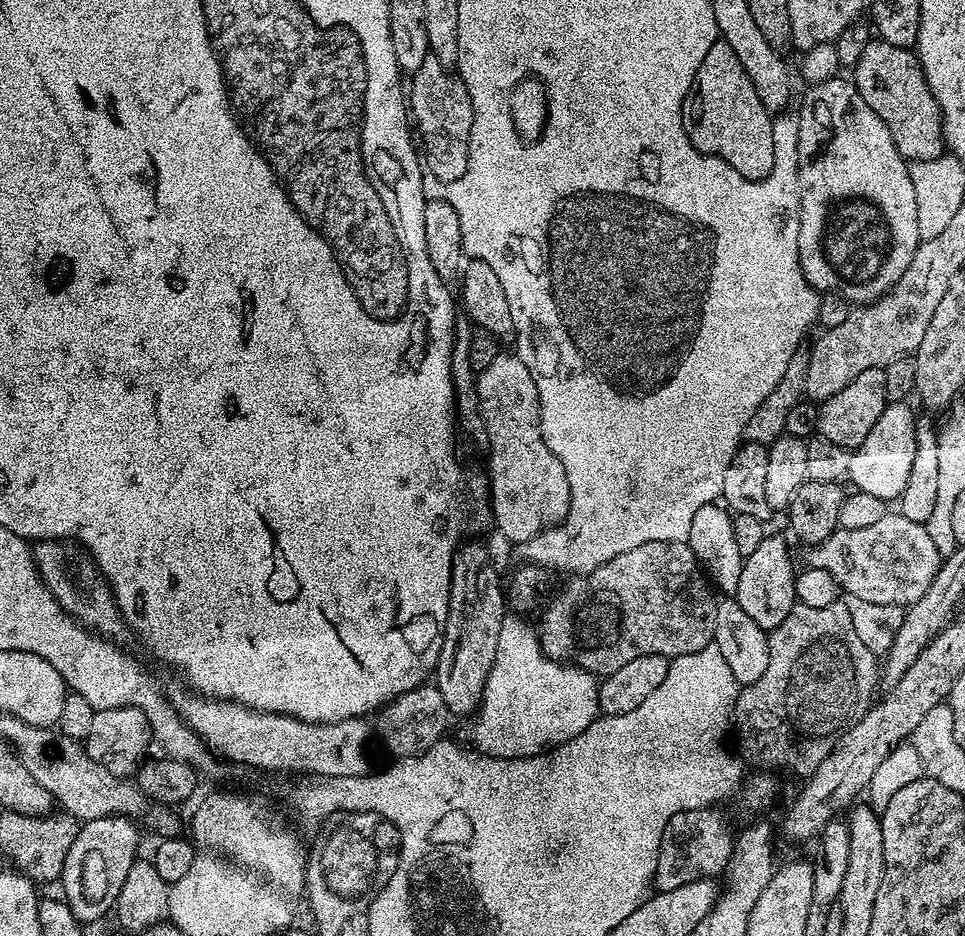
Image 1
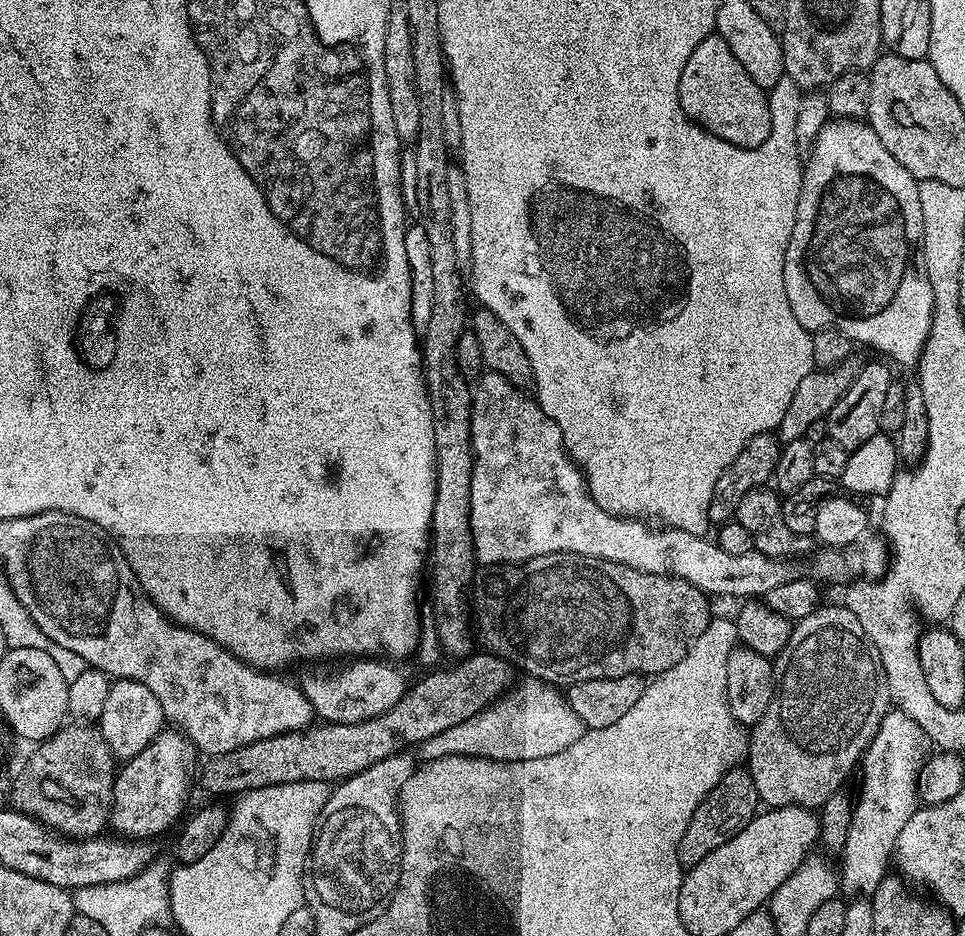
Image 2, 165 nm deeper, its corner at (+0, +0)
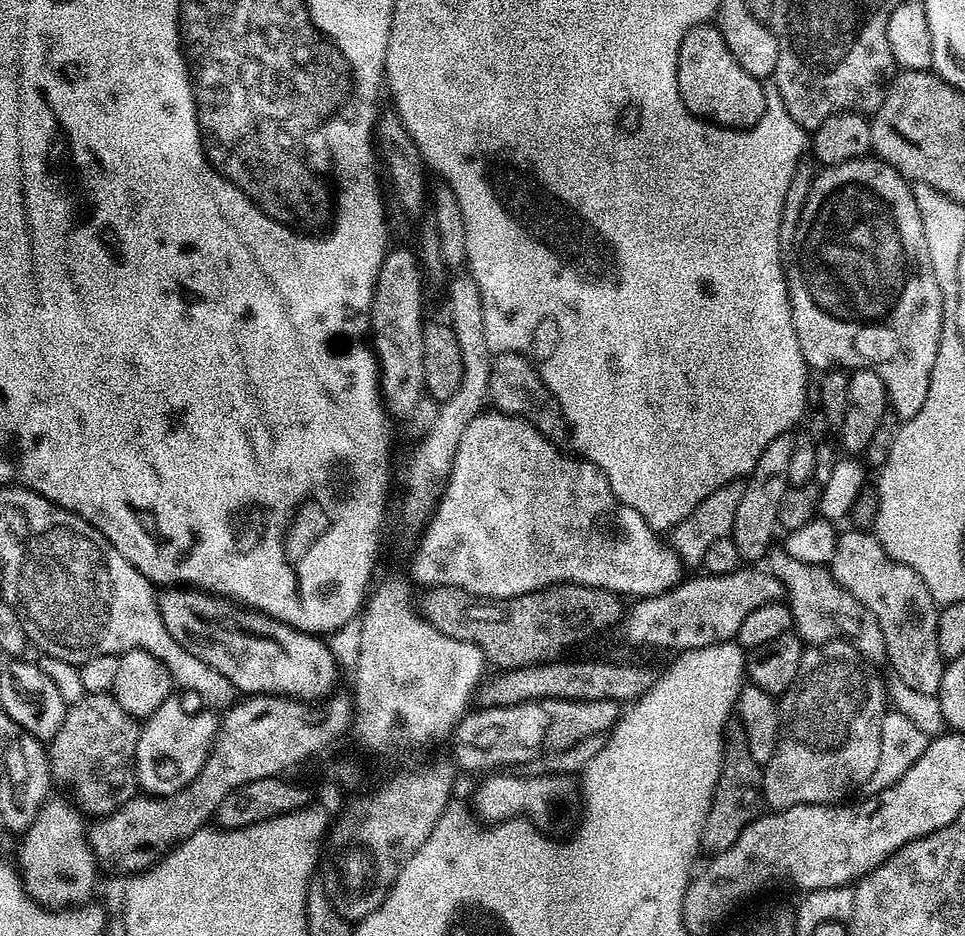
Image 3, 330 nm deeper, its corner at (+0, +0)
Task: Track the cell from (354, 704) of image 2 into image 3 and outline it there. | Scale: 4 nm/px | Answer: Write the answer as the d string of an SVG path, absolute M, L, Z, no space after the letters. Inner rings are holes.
M191 586L165 587L157 600L170 636L194 657L213 666L239 693L290 696L316 702L335 691L338 664L321 637Z

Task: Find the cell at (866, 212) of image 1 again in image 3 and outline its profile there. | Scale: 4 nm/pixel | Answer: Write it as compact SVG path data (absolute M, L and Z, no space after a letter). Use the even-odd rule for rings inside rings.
M872 154L821 167L798 222L792 258L786 268L788 297L798 346L802 346L802 358L809 369L874 370L886 386L891 411L900 418L918 414L926 402L944 319L942 294L930 266L926 230L922 230L912 184Z

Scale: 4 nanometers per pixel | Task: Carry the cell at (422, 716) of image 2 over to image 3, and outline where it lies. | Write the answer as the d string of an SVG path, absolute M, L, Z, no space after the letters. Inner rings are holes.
M572 658L550 660L546 664L531 664L515 670L504 670L497 673L498 676L489 675L478 688L479 707L514 706L531 700L635 702L652 689L652 684L658 677L656 672L652 673L644 664L611 664L608 660L568 659Z

